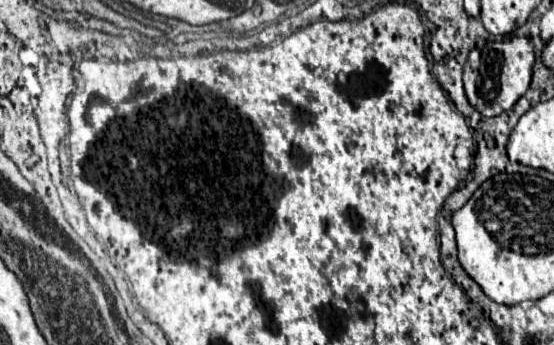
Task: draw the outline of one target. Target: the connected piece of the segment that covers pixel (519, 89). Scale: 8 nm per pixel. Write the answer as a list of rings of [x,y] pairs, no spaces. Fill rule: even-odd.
[[[526,37],[506,41],[486,41],[484,47],[470,51],[464,65],[464,91],[470,105],[484,117],[496,117],[508,111],[530,87],[534,65],[534,45]]]

